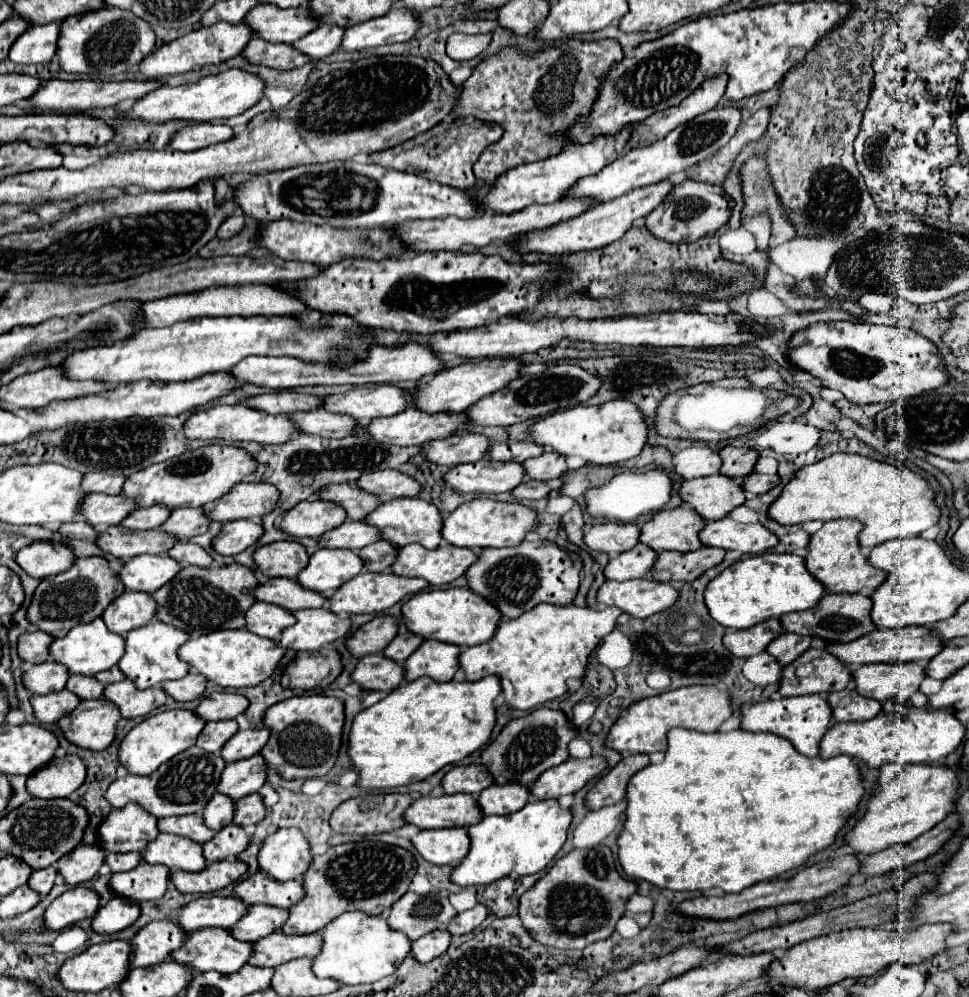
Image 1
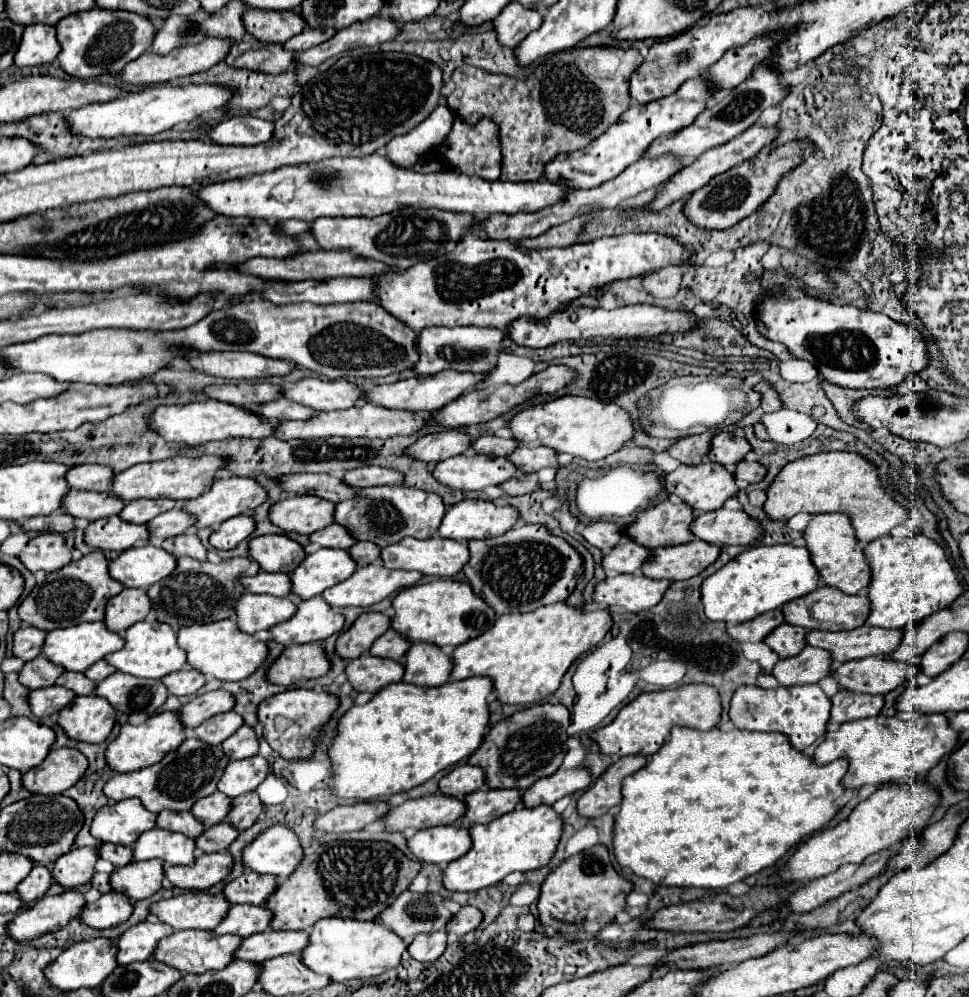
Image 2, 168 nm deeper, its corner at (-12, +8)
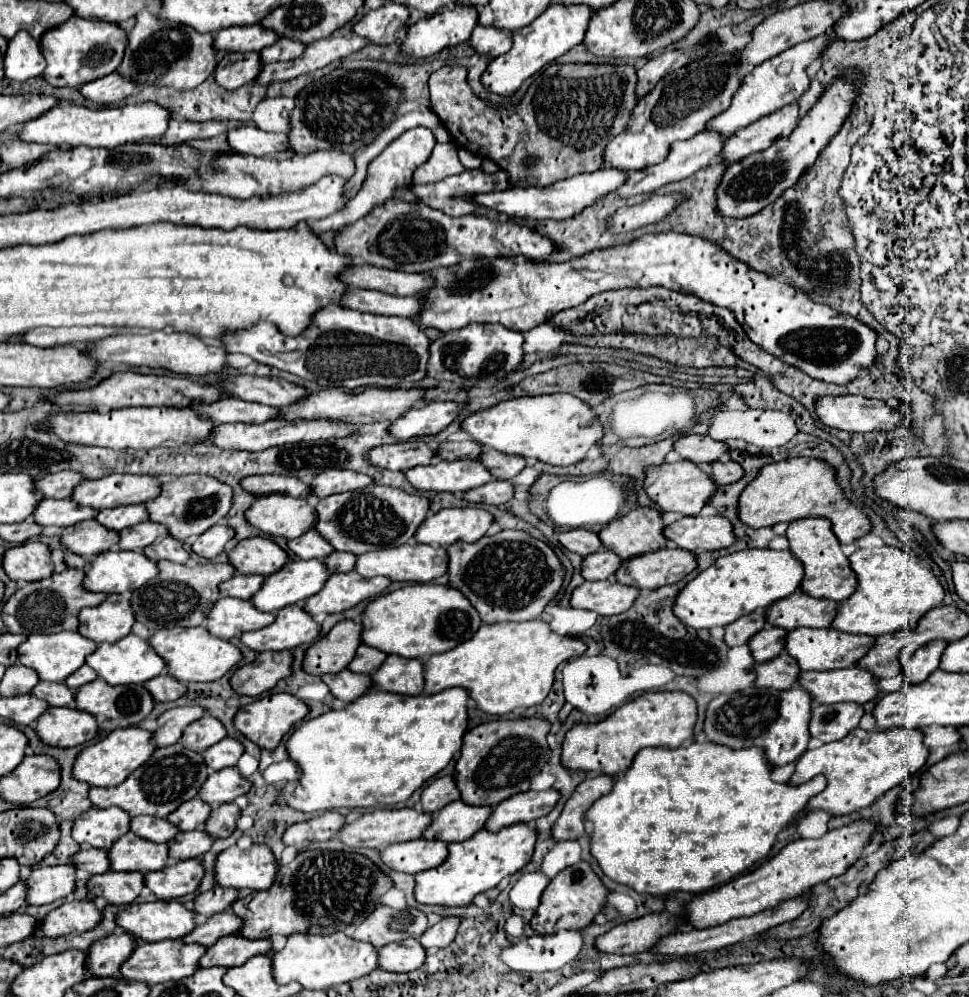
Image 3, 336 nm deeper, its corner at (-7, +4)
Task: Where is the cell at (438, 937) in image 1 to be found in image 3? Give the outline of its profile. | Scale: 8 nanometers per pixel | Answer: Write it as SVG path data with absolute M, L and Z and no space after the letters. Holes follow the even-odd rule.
M404 939L402 943L390 943L378 949L378 969L390 973L408 973L424 963L426 951L418 939Z

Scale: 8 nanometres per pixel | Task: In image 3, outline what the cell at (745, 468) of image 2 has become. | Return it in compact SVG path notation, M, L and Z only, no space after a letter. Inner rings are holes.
M714 461L710 463L712 465L712 481L716 485L728 485L728 483L734 483L738 481L742 475L744 475L744 469L734 463L734 461Z

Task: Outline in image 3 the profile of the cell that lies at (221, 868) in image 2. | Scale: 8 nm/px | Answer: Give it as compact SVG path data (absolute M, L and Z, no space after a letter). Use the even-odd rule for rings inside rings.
M186 859L170 863L160 871L144 875L144 885L162 901L194 893L202 879L202 863L198 859Z

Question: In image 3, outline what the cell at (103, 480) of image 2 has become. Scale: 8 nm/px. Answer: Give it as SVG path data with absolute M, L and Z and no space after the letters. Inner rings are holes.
M60 471L52 475L44 475L42 479L36 479L36 487L44 497L52 499L66 499L72 495L72 489L82 481L80 473L74 471Z

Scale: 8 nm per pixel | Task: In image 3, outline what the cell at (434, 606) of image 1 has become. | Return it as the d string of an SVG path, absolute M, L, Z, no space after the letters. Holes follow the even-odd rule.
M416 583L404 585L386 595L378 595L370 601L362 613L362 633L364 645L374 647L388 655L400 655L406 659L430 657L454 649L478 631L482 619L470 601L448 585Z

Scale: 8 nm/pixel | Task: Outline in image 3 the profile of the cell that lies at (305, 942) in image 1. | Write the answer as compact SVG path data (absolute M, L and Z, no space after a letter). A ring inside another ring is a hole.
M228 935L206 949L206 955L202 955L202 961L198 961L198 967L236 967L254 955L266 953L270 947L272 943L268 939L252 941L240 935Z

